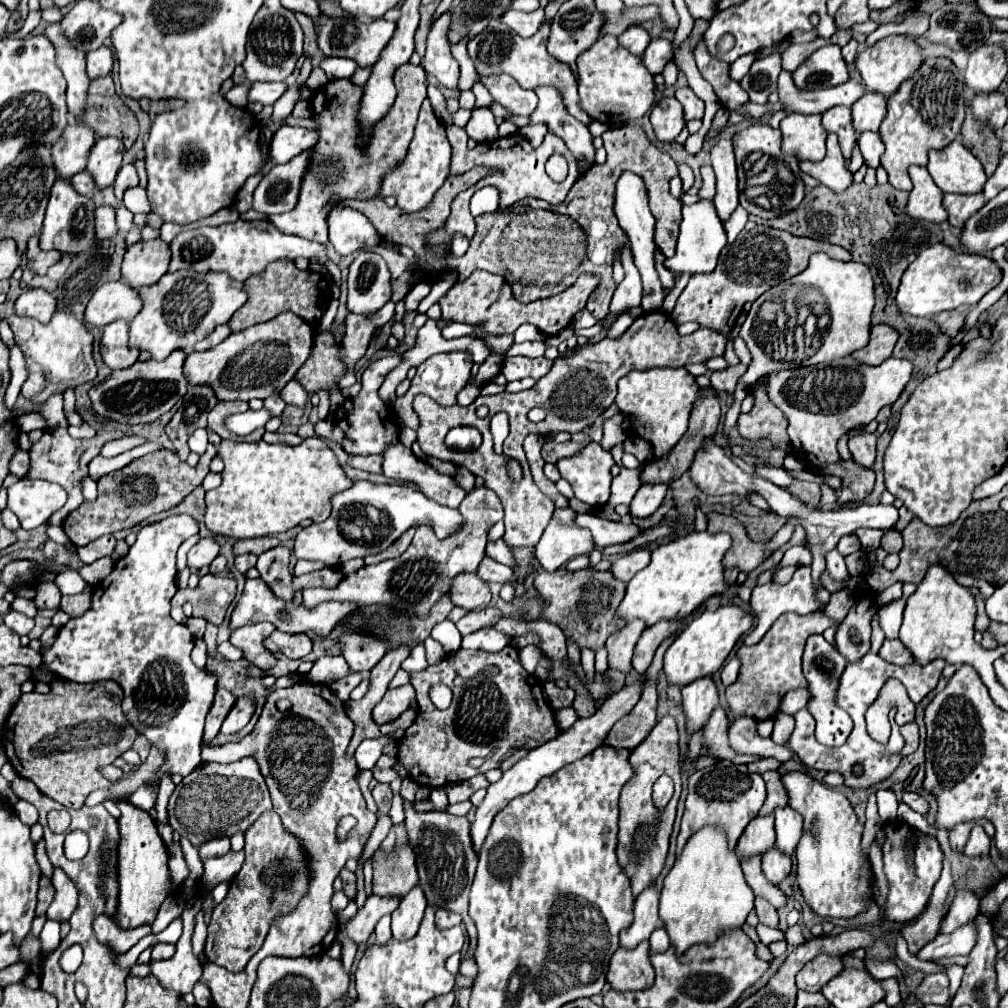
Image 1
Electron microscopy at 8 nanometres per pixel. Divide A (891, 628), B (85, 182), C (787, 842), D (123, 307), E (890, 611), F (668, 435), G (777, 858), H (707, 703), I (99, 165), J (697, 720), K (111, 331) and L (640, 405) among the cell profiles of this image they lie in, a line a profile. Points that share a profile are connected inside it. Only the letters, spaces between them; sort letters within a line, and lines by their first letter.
A E
B
C
D
F L
G
H J
I
K

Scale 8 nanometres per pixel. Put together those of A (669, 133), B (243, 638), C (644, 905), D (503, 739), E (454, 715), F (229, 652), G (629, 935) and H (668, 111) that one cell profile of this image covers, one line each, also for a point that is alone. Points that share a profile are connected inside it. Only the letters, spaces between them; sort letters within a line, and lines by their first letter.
A H
B
C G
D E
F

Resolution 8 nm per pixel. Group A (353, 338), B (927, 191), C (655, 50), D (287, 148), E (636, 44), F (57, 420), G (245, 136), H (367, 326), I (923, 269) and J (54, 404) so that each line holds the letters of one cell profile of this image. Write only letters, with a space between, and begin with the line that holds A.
A H
B
C
D
E
F J
G
I

